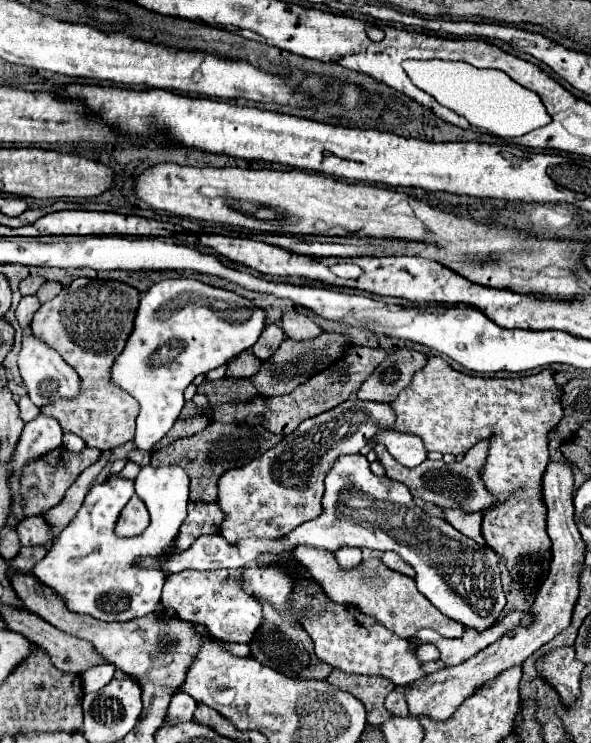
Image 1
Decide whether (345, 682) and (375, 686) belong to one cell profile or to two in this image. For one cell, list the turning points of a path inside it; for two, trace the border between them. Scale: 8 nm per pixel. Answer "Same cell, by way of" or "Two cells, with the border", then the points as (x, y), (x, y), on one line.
Same cell, by way of (366, 691)

